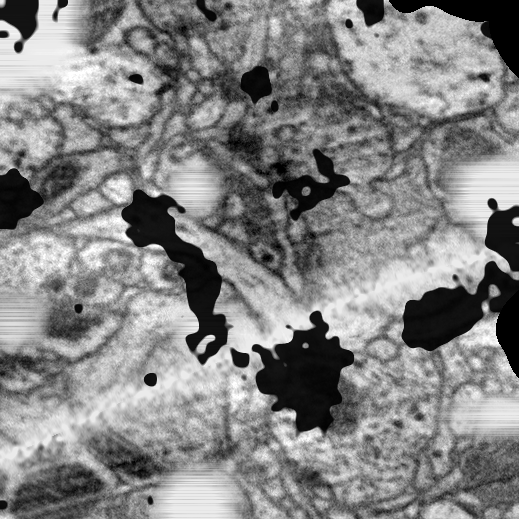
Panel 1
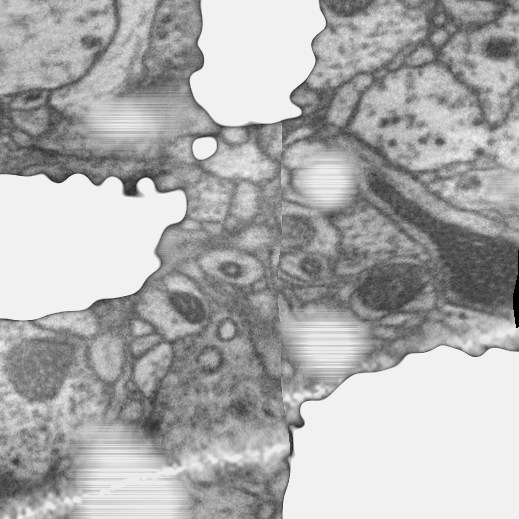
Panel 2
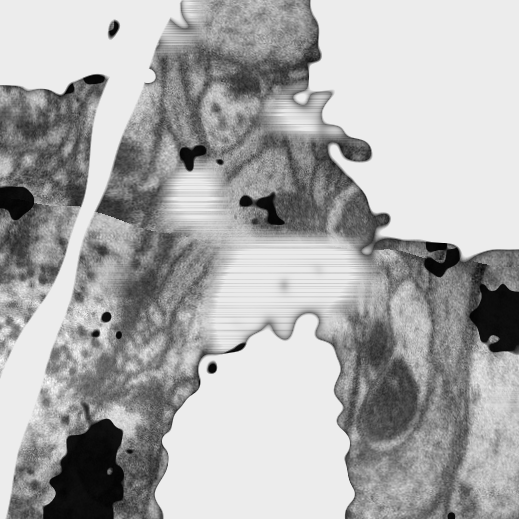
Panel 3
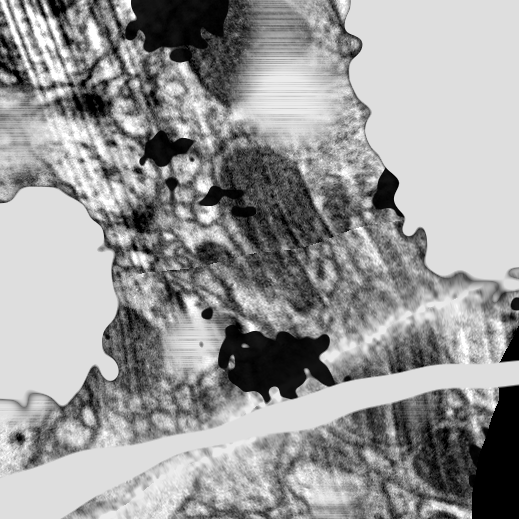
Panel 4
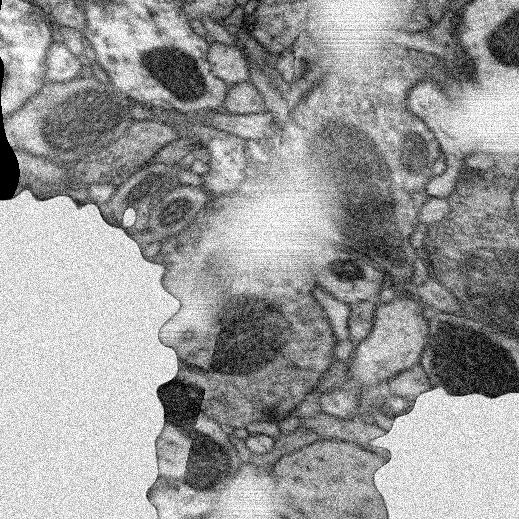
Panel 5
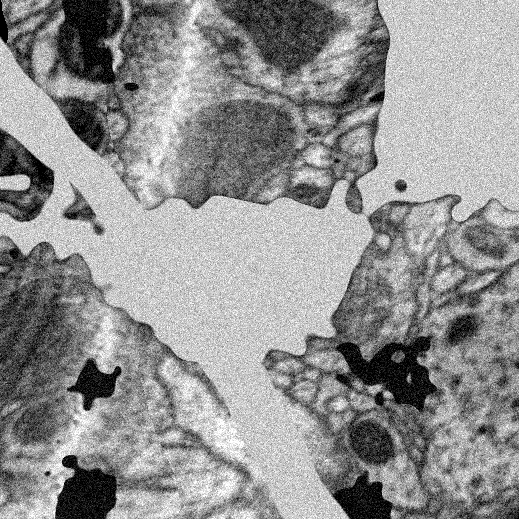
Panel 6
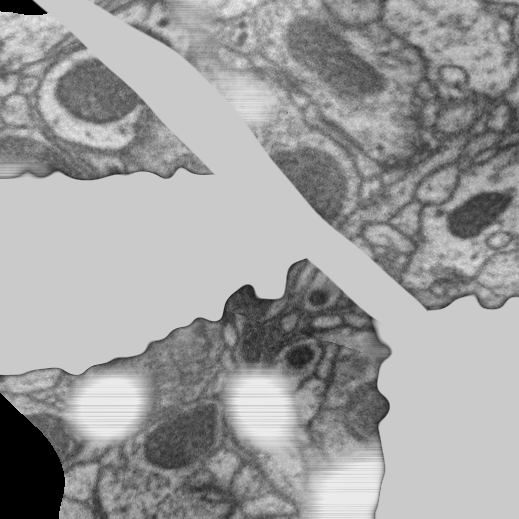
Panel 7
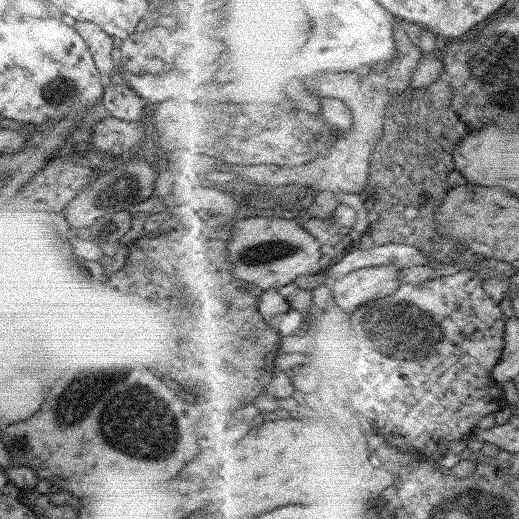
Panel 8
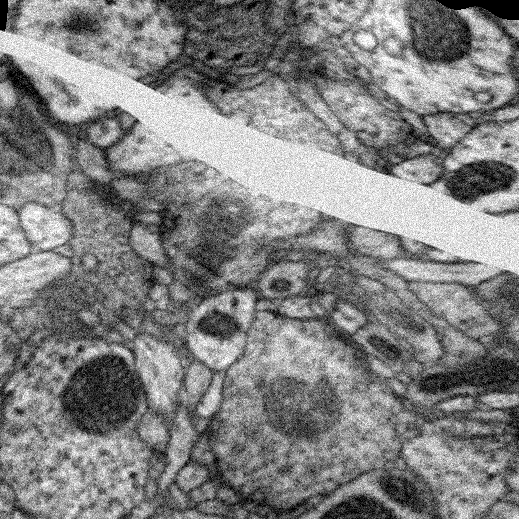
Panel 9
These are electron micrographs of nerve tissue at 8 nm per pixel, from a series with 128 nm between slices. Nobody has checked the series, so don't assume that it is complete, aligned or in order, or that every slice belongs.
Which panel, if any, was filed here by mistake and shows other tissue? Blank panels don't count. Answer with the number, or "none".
3

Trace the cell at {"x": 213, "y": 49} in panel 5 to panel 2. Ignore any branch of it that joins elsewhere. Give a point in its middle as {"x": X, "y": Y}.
{"x": 306, "y": 153}

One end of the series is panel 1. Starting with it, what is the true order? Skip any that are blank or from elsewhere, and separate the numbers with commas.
1, 2, 8, 9, 5, 7, 6, 4

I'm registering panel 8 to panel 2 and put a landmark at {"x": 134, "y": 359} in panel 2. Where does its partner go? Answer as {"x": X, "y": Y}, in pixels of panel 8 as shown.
{"x": 299, "y": 309}

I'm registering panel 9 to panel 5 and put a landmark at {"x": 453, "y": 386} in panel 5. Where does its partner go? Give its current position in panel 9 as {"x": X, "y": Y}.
{"x": 111, "y": 418}

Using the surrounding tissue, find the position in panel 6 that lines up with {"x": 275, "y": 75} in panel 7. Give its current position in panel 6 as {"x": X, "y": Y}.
{"x": 216, "y": 32}

